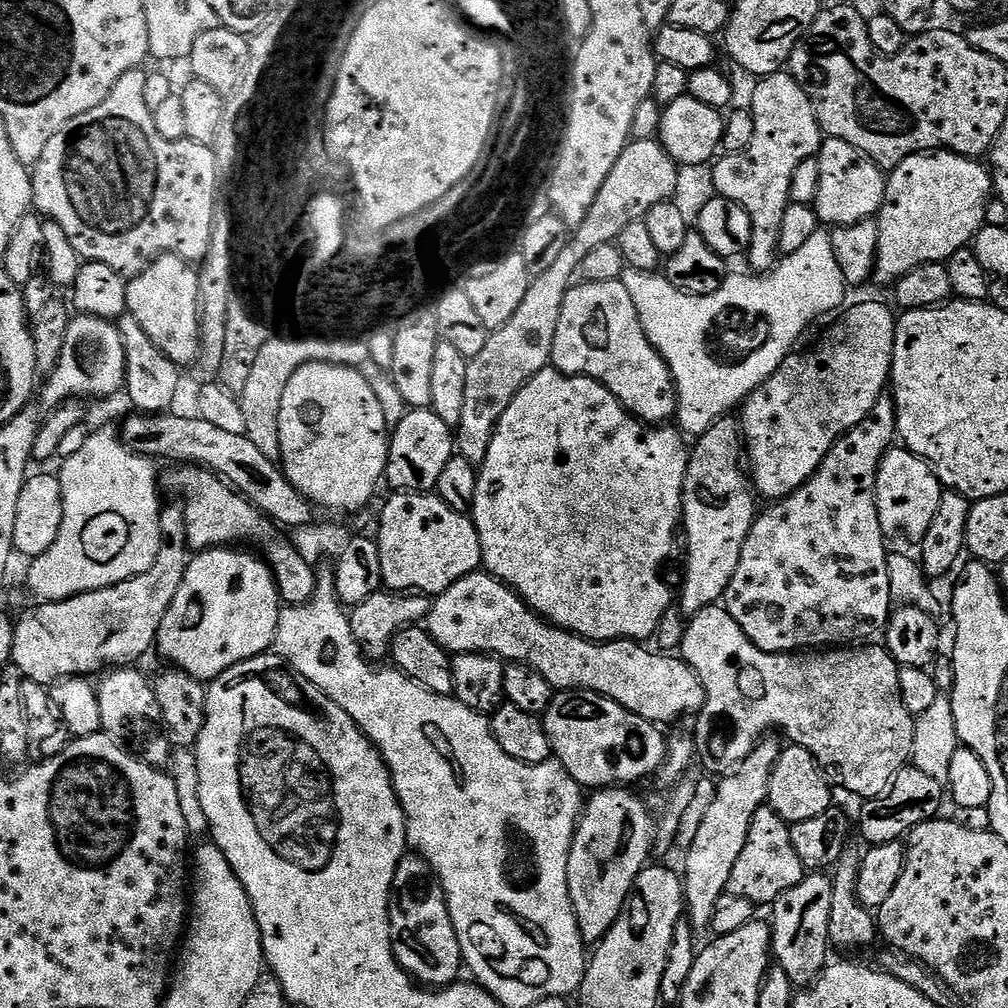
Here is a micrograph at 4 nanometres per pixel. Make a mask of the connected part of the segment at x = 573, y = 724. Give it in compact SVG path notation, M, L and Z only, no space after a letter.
M560 690L553 695L552 701L550 702L550 706L548 707L548 711L544 713L543 717L544 729L546 730L546 734L550 738L550 746L552 747L552 755L555 759L560 763L564 769L569 772L570 775L576 779L576 783L583 786L588 790L599 790L602 788L610 788L613 786L636 786L632 784L636 784L639 780L644 780L647 776L652 776L661 771L664 767L665 760L668 759L668 746L669 741L664 740L664 736L659 727L657 725L651 724L649 720L646 718L642 718L638 714L634 714L630 710L626 710L621 704L618 702L614 702L610 698L606 698L602 694L598 694L597 692L581 692L579 690Z

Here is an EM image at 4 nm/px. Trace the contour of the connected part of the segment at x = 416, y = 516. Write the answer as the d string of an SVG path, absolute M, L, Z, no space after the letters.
M397 491L380 512L380 561L383 587L406 592L411 590L435 598L454 582L481 567L484 555L480 535L471 515L451 508L432 492Z

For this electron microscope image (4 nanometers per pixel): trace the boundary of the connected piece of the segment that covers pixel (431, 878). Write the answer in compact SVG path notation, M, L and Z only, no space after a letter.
M405 854L398 862L394 882L392 883L392 897L388 899L388 921L392 931L392 953L396 960L404 967L405 972L413 980L424 986L431 986L439 990L457 983L456 976L462 972L462 957L458 934L454 930L454 922L450 918L448 909L448 896L444 893L444 887L436 872L428 865L427 860L419 854Z

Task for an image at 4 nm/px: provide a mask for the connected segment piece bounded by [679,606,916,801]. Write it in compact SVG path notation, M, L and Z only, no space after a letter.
M709 606L702 609L701 612L695 613L691 617L688 629L684 632L684 641L680 644L679 655L686 661L691 668L698 674L698 678L704 687L704 706L700 709L696 720L696 732L694 739L696 741L696 754L699 763L704 763L704 768L708 772L720 772L727 774L740 767L740 763L756 749L756 745L769 735L771 728L777 728L780 732L785 732L789 736L793 745L805 748L816 763L820 765L825 777L837 789L845 788L848 792L860 796L861 801L874 800L888 790L892 784L892 779L900 773L900 769L909 763L912 747L914 746L914 730L916 729L915 719L906 710L902 702L900 693L900 669L901 665L897 664L896 659L888 653L887 647L864 648L868 646L844 646L839 650L804 650L799 654L781 654L778 652L763 652L734 622L732 615L728 613L727 607Z

